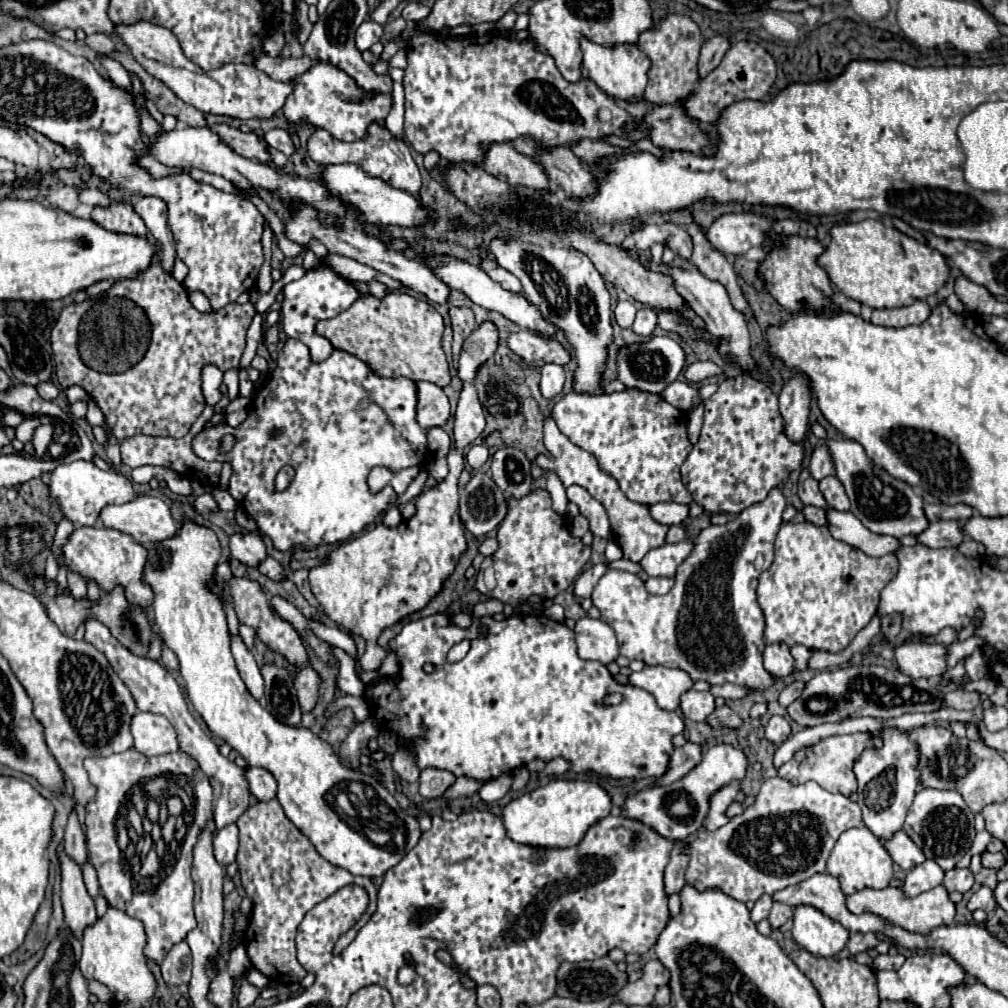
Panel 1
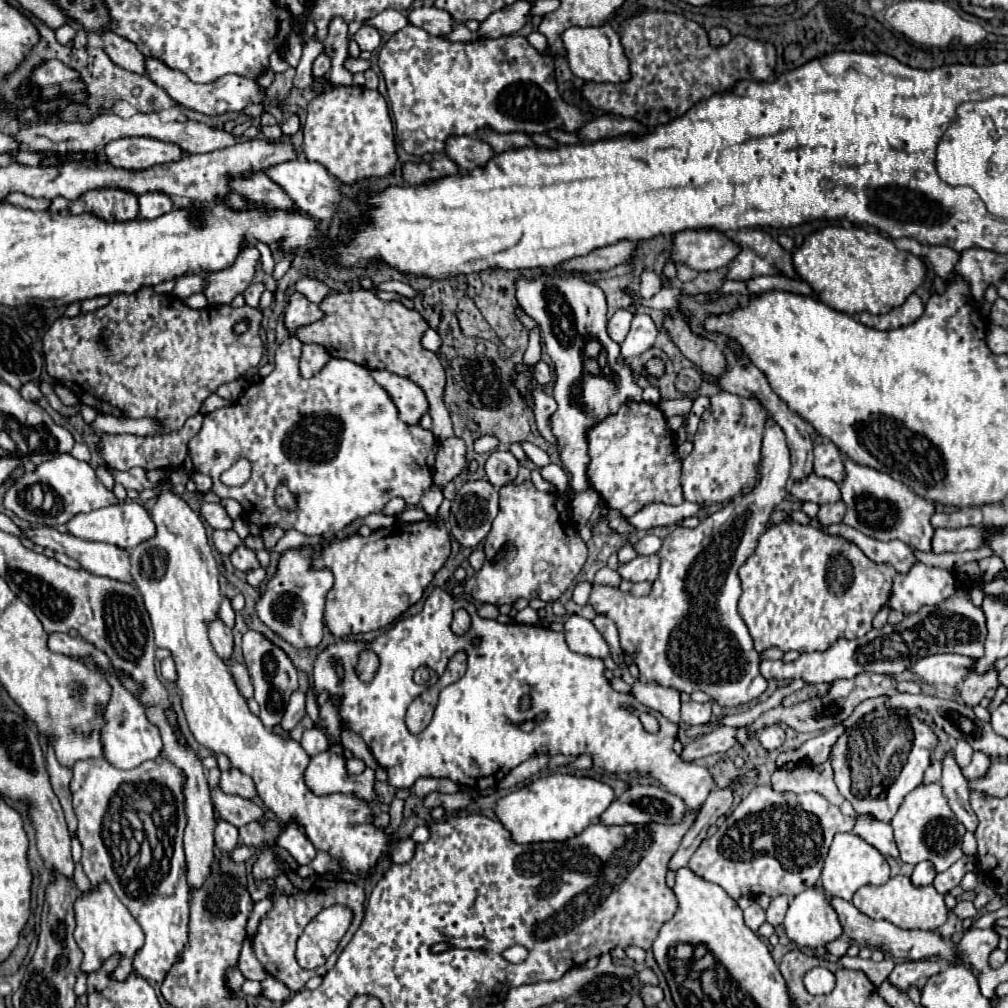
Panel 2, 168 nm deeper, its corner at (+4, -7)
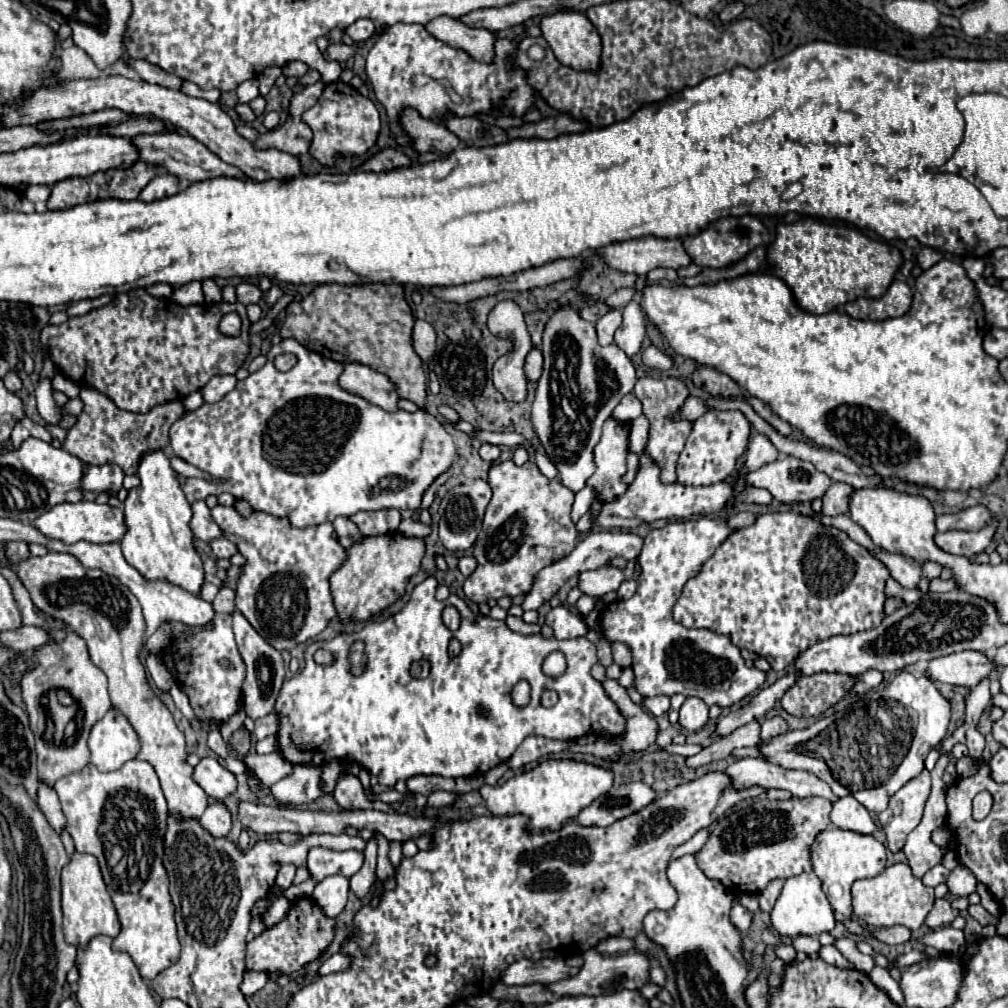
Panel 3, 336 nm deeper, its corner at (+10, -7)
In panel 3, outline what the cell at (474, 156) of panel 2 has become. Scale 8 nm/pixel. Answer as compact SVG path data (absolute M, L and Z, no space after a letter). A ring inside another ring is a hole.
M406 109L406 113L402 113L402 127L406 133L410 133L410 137L414 137L414 149L420 153L432 151L440 157L446 157L460 145L460 139L450 133L446 125L438 121L426 121L418 117L414 109Z

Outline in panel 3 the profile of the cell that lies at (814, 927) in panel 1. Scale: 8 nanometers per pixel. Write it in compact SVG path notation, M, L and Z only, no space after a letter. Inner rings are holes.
M814 871L802 873L798 877L792 877L790 881L784 881L782 893L770 913L772 917L772 927L784 935L784 937L800 937L800 935L820 935L826 931L832 931L836 921L834 921L834 909L828 903L826 895L820 889L820 879L816 877Z

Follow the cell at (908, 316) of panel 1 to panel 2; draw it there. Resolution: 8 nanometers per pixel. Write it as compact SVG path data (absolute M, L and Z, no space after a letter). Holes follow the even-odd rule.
M912 293L904 305L892 309L886 315L872 315L872 313L860 313L860 321L868 327L880 329L880 331L888 331L888 329L898 329L902 325L910 325L914 323L924 311L924 305L920 301L920 297L916 293Z

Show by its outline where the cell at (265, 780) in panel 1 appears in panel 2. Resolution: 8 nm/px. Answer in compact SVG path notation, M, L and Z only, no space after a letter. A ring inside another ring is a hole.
M228 769L228 771L222 771L220 773L220 783L218 787L228 793L228 795L238 795L238 797L244 797L244 799L252 799L256 797L256 789L254 789L254 781L240 773L238 769Z

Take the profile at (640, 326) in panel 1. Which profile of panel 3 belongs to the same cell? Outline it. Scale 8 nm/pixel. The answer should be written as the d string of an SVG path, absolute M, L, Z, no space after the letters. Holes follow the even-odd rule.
M632 299L624 309L622 309L624 321L618 327L616 335L614 335L614 343L628 355L636 355L642 349L644 337L646 337L646 321L644 321L644 313L642 307L636 299Z

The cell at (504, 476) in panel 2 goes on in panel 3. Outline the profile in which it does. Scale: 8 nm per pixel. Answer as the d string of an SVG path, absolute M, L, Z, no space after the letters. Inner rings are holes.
M484 443L484 445L480 447L480 457L482 457L484 461L488 461L488 463L494 463L494 461L500 459L500 449L498 449L496 445Z

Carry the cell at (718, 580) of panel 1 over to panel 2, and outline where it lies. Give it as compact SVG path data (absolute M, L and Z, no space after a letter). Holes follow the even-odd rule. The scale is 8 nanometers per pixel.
M768 419L762 439L762 461L760 477L752 493L738 493L720 511L708 515L698 523L698 527L676 527L662 539L660 547L660 575L656 577L650 595L634 597L618 587L594 585L590 595L590 605L596 613L608 615L620 633L620 645L624 653L636 653L634 663L640 669L640 681L658 683L662 687L672 687L676 691L692 693L704 691L720 707L738 707L750 703L766 691L766 679L760 675L760 655L752 645L752 637L742 617L738 615L740 599L740 579L738 567L754 553L758 537L770 527L770 513L786 497L786 483L790 477L790 451L782 429Z

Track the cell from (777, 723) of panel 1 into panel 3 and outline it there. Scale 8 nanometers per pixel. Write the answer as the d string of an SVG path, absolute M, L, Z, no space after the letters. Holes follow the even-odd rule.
M768 717L768 719L764 719L764 723L762 723L762 733L760 733L760 739L762 741L768 741L768 739L772 739L772 737L778 737L778 735L782 735L782 733L786 733L786 729L788 729L788 725L786 725L786 721L782 719L782 717Z

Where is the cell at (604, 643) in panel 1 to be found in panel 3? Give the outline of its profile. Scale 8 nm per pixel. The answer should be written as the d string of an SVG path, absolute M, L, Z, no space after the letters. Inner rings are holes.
M554 607L546 615L546 623L554 629L556 639L578 639L588 635L586 623L574 613L570 613L566 607Z

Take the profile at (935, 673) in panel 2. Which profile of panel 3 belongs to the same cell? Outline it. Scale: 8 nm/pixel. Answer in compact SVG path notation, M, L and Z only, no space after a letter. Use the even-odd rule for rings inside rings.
M960 651L946 657L936 657L928 663L926 675L932 681L942 681L960 687L974 687L994 669L986 653Z

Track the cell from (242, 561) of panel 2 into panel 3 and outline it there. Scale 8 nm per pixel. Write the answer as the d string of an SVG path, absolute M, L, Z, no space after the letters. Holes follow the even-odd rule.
M218 539L218 541L212 541L210 543L210 547L212 547L212 553L218 557L218 559L230 559L232 555L236 555L238 553L238 547L236 547L236 543L232 543L232 541L228 541L228 539Z

